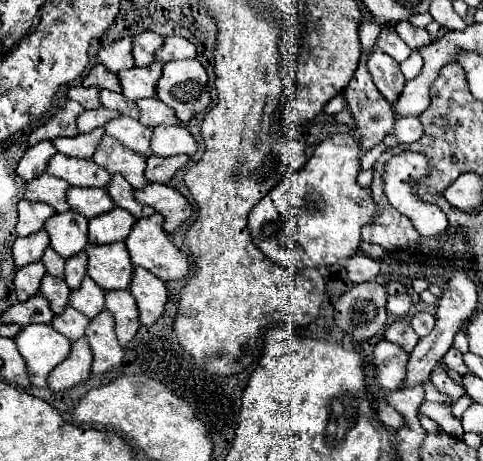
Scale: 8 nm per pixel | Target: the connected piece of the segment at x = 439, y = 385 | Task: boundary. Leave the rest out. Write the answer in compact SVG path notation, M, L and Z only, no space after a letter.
M438 364L438 366L434 368L434 372L432 372L432 384L434 384L434 388L436 388L440 394L444 394L444 396L448 398L448 402L444 402L444 406L456 404L456 402L466 394L466 388L464 388L464 386L456 384L452 378L448 378L448 376L442 372L442 364Z

